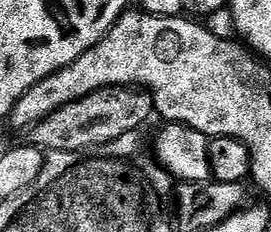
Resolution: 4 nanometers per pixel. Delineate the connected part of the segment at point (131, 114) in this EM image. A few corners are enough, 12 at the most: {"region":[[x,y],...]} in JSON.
{"region":[[110,86],[31,127],[44,152],[90,152],[142,131],[147,91]]}

